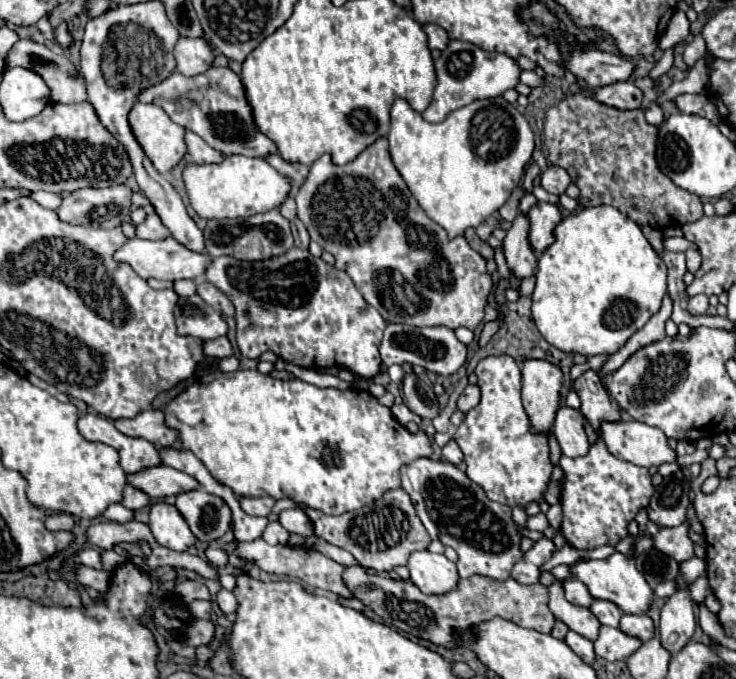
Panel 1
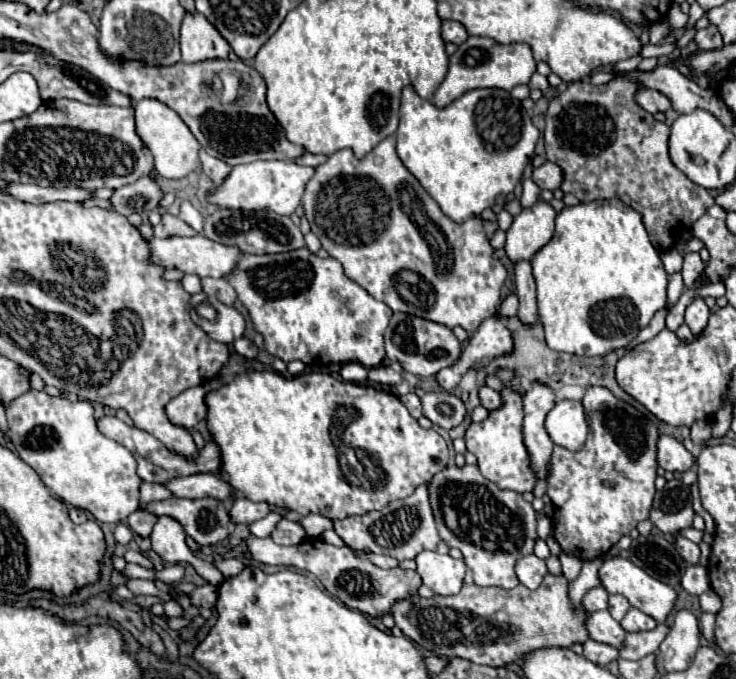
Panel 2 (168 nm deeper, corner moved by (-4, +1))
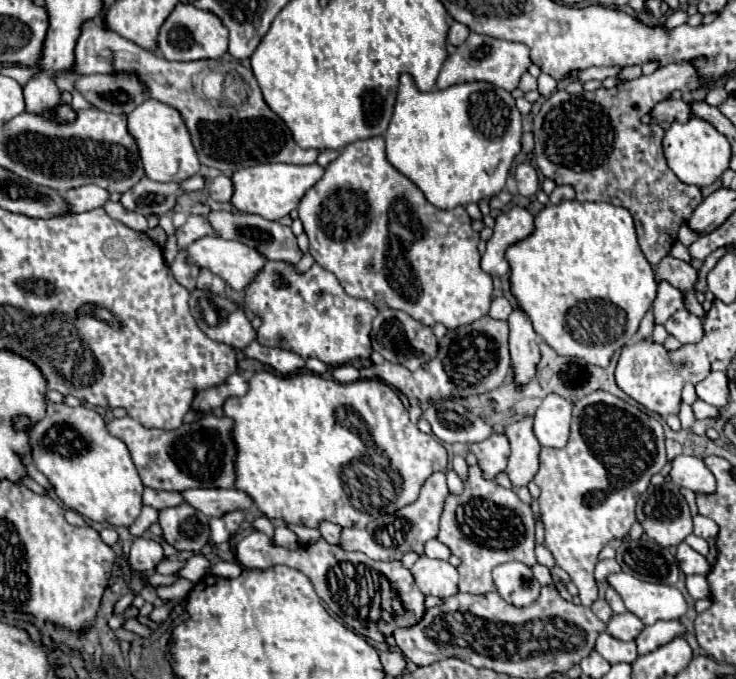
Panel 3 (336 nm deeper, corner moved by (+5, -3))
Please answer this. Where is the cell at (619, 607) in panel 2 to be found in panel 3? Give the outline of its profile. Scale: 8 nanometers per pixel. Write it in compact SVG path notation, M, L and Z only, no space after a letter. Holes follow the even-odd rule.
M607 588L607 596L605 596L605 598L607 598L607 602L609 602L613 614L623 614L623 612L625 612L623 600L621 600L621 596L619 596L613 588Z

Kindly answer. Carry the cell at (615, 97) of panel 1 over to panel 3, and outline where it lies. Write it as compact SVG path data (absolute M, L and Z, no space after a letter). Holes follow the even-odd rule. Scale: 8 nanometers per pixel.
M673 98L661 100L649 114L659 124L661 122L669 122L669 124L671 122L687 122L693 116L689 110L689 104L685 100L673 100Z

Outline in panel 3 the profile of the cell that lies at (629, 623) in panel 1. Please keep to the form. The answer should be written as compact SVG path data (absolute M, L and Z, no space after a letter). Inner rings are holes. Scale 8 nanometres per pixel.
M625 612L625 614L617 614L611 618L611 622L607 624L607 632L617 638L617 640L635 640L637 634L643 630L643 622L631 614L631 612Z

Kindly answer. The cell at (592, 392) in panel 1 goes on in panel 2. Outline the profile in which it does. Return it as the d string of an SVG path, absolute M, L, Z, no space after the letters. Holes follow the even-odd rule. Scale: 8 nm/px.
M592 386L584 396L588 438L576 452L554 446L548 474L548 496L554 504L554 538L562 552L582 562L606 554L640 520L648 518L656 492L656 442L660 436L652 416L640 414L602 386Z

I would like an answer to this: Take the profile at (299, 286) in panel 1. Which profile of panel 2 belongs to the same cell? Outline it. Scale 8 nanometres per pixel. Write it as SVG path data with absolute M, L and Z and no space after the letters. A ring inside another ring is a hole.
M308 248L292 250L286 254L246 254L238 268L228 276L238 298L248 308L256 330L264 336L264 348L270 356L284 362L302 360L306 364L348 364L358 362L366 368L380 366L384 360L384 330L392 310L372 298L364 288L346 278L342 264L334 258L318 258Z

